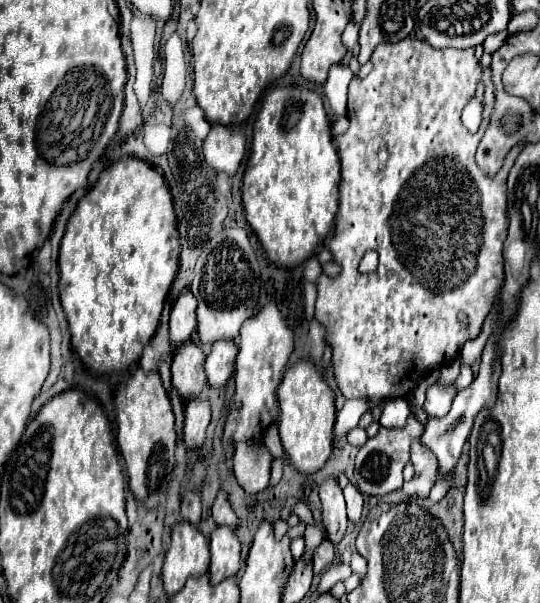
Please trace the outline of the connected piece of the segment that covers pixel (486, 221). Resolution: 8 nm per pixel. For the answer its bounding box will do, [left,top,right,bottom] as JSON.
[315,37,517,403]

